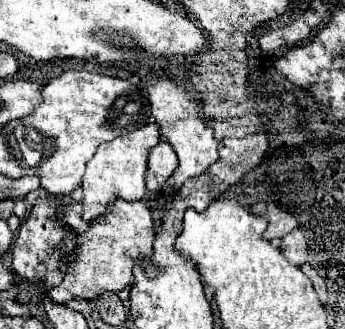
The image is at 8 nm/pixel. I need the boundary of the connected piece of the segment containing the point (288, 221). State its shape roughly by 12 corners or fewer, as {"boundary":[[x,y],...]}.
{"boundary":[[268,204],[252,208],[268,218],[266,240],[278,240],[298,228],[290,212]]}

